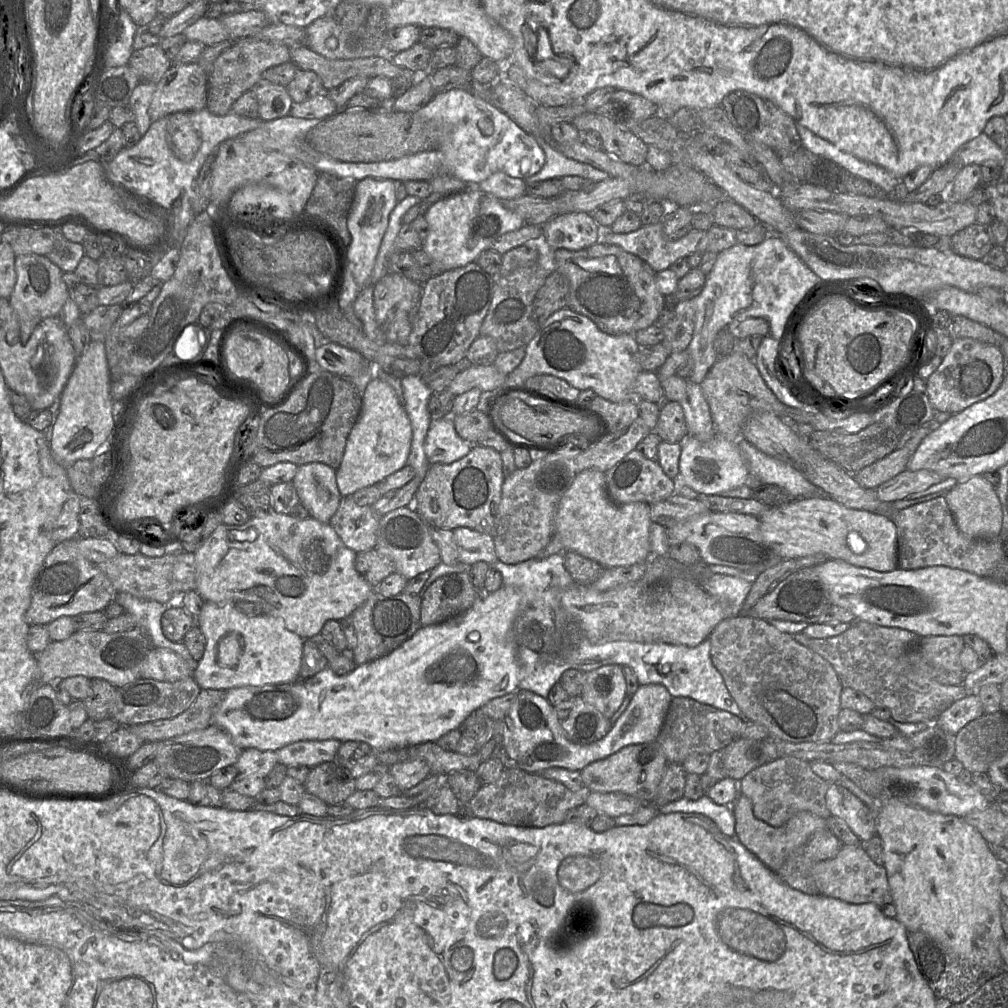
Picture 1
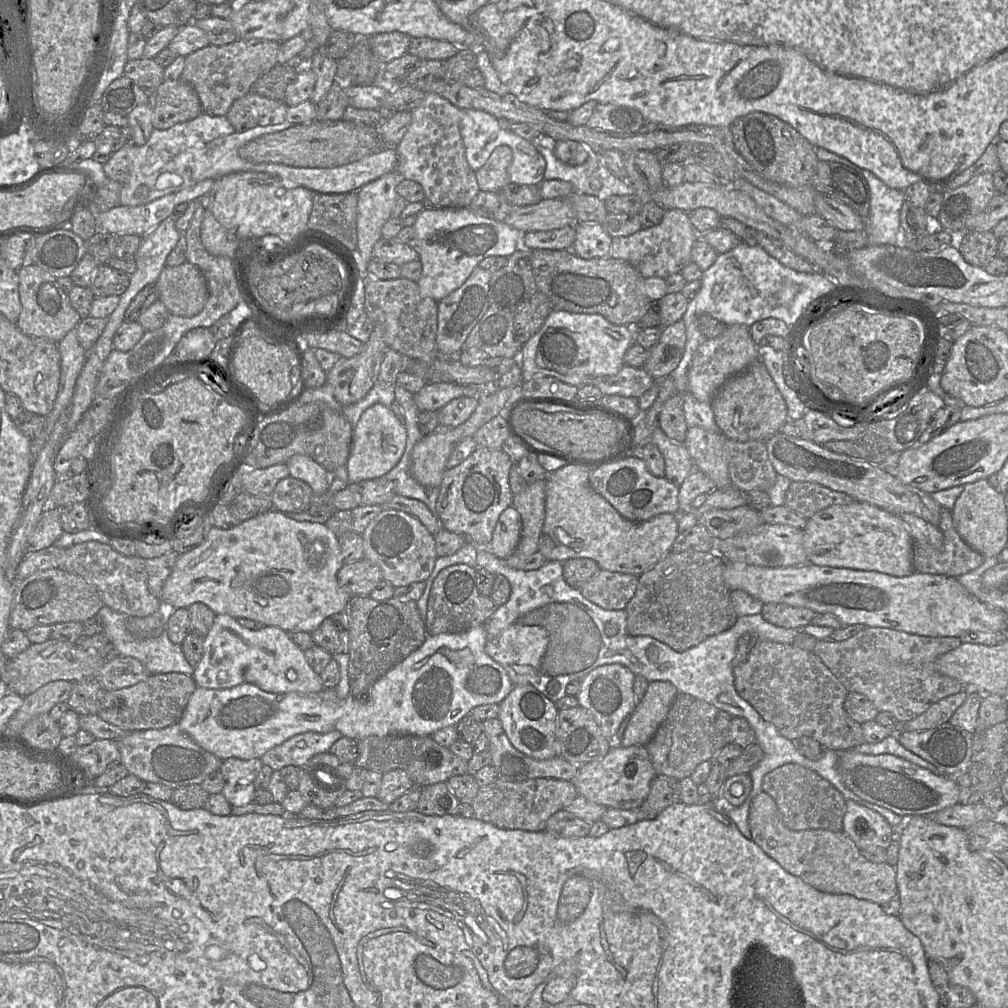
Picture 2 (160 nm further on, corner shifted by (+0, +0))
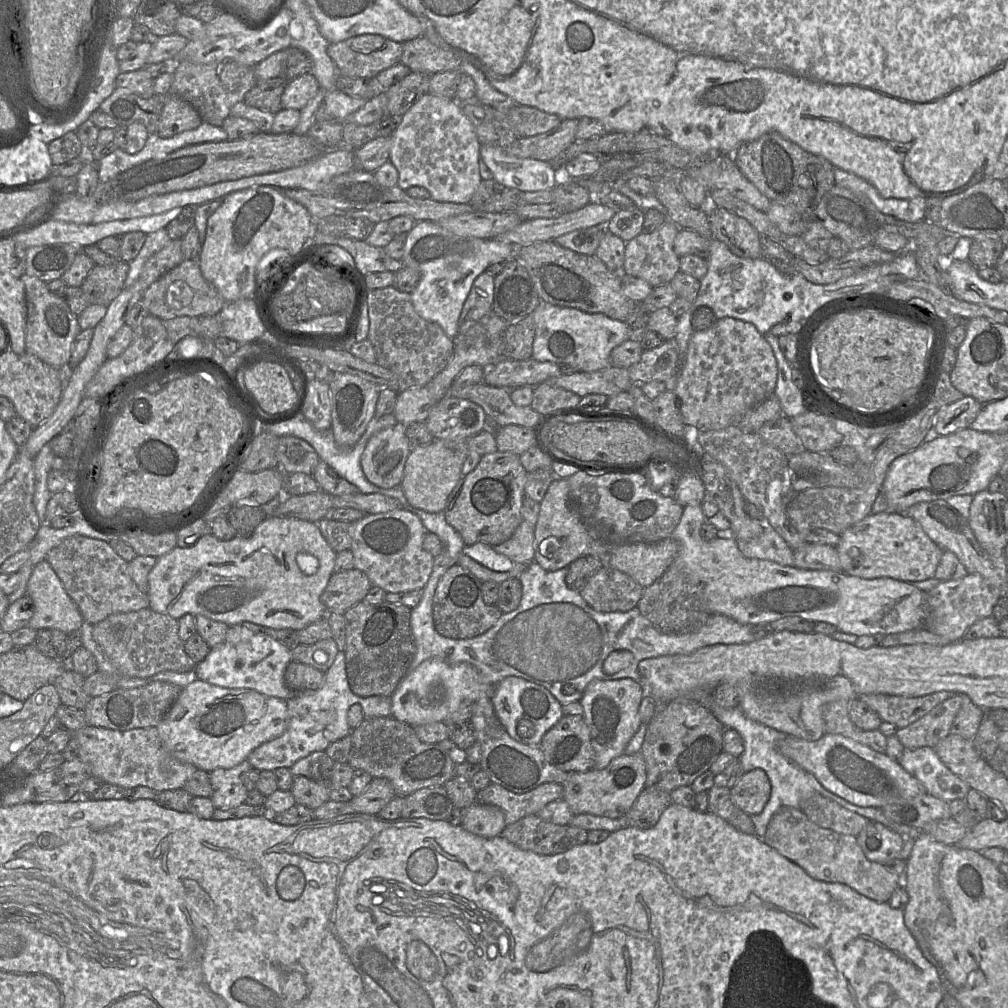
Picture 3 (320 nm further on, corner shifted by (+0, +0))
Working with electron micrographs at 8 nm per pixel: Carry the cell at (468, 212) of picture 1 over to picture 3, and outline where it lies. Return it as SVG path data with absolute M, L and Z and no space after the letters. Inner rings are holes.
M418 221L406 235L402 262L420 274L420 280L411 293L413 307L426 321L441 327L451 339L458 333L458 319L463 304L469 295L475 279L485 272L489 265L515 256L516 247L497 239L461 238L437 222Z

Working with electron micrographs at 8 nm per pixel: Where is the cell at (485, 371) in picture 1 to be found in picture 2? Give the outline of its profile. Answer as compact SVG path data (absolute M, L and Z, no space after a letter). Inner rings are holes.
M449 381L427 383L413 394L419 411L439 411L451 400L464 395L464 386Z

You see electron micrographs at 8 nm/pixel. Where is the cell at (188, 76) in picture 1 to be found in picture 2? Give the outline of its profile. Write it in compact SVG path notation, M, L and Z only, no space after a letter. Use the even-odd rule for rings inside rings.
M181 78L163 81L153 96L152 124L156 129L169 129L201 113L202 106L194 88Z

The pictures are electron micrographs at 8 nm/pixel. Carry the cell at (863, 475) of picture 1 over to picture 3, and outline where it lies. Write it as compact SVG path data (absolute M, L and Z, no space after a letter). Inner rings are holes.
M970 396L954 403L943 405L934 416L934 423L929 430L926 441L931 441L939 436L947 436L961 429L970 428L983 404Z

